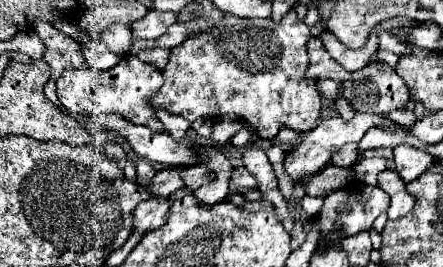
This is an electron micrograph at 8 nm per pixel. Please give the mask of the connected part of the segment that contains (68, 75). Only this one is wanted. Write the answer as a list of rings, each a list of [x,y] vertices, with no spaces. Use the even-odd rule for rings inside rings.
[[[125,56],[117,66],[111,70],[93,70],[93,68],[77,68],[77,70],[65,70],[63,76],[57,80],[57,96],[59,102],[71,112],[71,114],[119,114],[125,120],[133,124],[147,126],[151,130],[163,130],[163,124],[155,116],[155,108],[149,104],[143,104],[147,96],[153,96],[159,86],[163,84],[161,72],[135,56]]]

